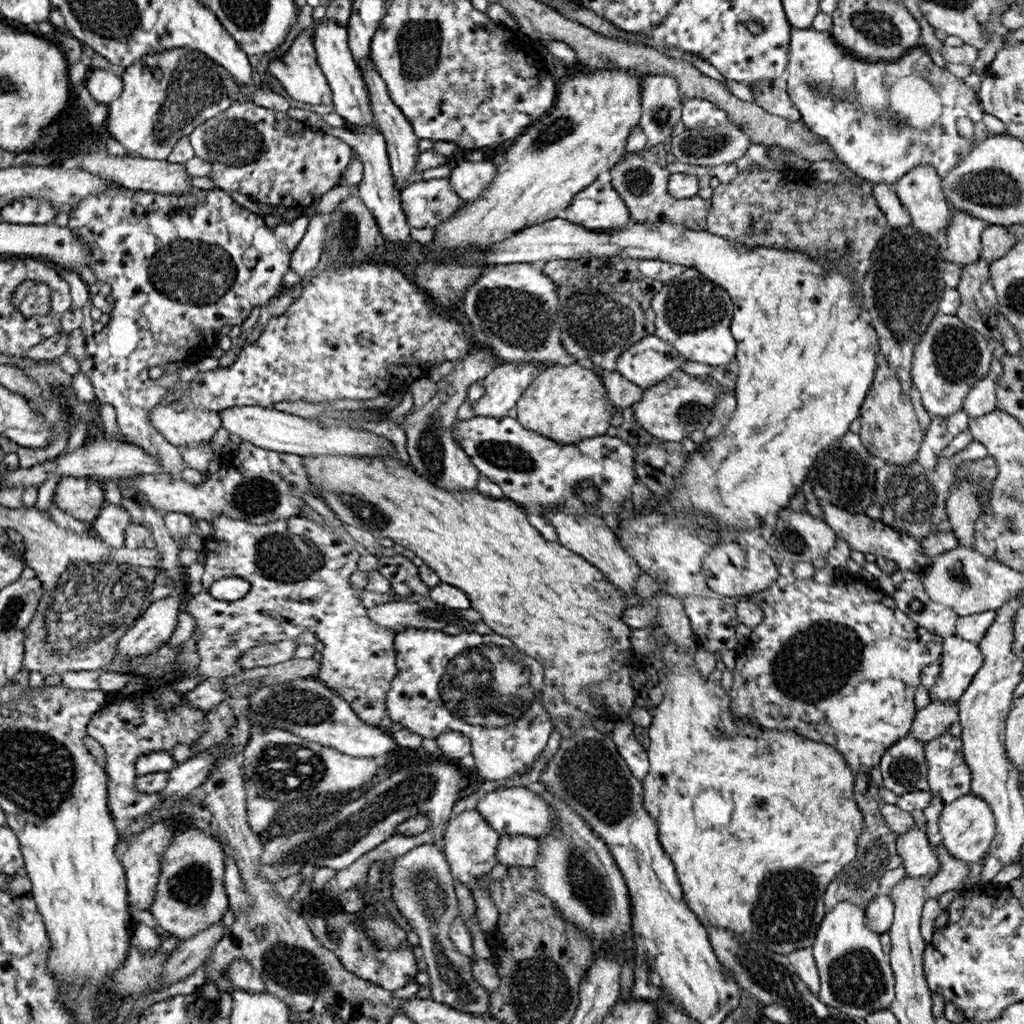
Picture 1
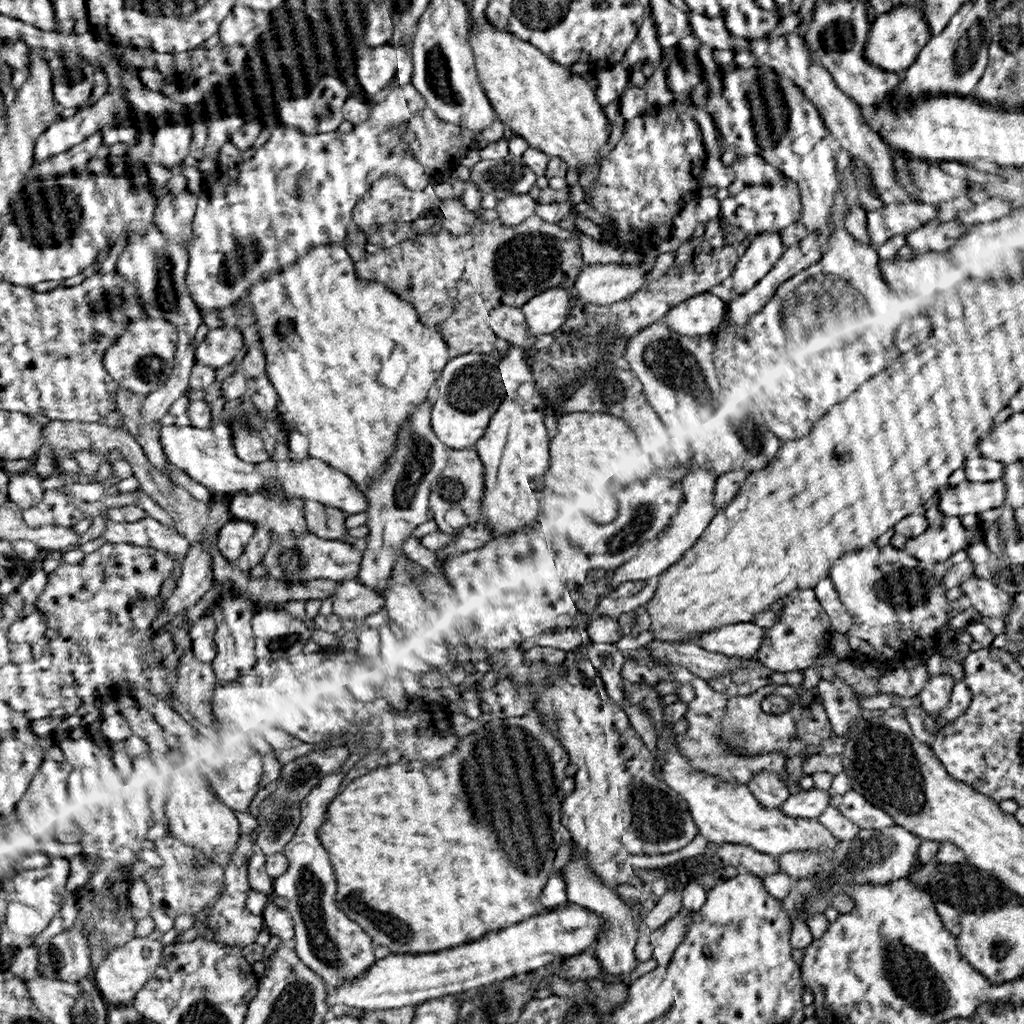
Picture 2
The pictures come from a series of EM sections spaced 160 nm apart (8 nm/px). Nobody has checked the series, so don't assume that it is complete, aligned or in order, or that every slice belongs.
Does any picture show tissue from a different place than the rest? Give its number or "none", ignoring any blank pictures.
none

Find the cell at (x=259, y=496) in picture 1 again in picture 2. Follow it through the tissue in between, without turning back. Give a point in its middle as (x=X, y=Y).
(x=946, y=535)

